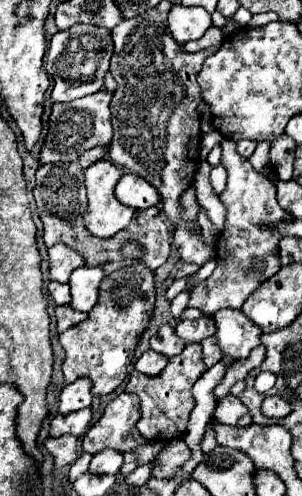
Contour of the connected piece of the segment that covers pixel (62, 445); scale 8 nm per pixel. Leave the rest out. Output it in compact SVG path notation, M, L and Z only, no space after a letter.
M65 434L59 438L47 438L45 448L55 458L57 468L63 468L77 460L77 438L71 434Z

